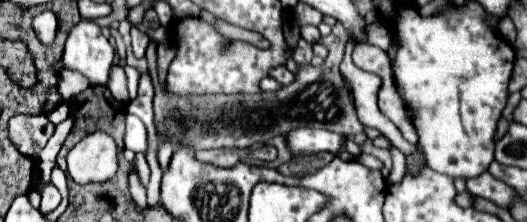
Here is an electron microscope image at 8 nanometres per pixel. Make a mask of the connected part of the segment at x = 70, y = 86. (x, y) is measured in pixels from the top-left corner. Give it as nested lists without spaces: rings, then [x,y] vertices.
[[[63,68],[61,74],[59,74],[59,82],[57,82],[57,92],[61,96],[61,100],[71,100],[75,94],[83,92],[85,88],[89,86],[89,80],[79,74],[79,72],[73,72],[69,68]]]

